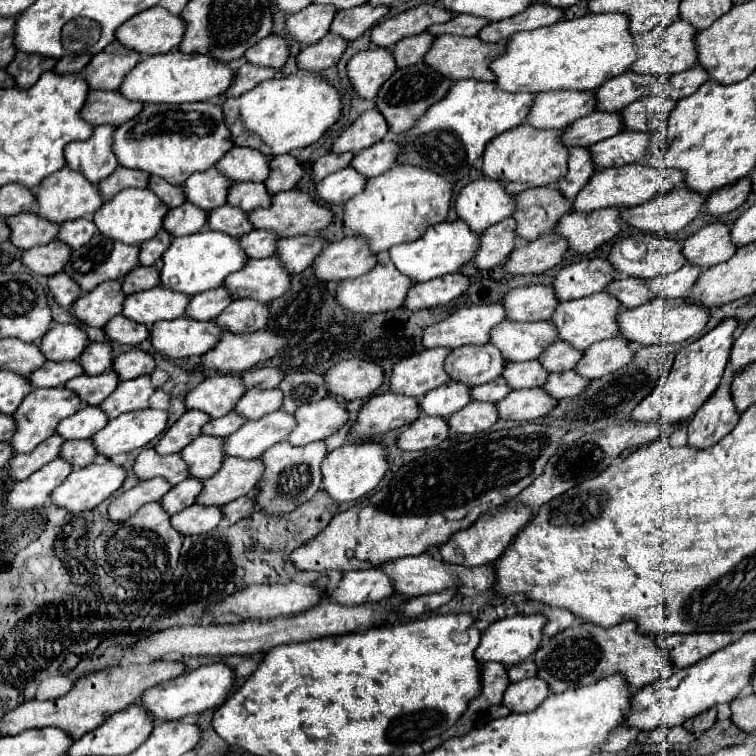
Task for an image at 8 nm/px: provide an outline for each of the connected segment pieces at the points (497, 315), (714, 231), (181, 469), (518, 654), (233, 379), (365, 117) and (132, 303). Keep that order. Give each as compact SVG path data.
M502 302L466 306L456 310L446 320L428 326L422 342L424 348L436 348L436 346L458 348L464 344L488 344L490 330L502 320L506 320L506 308Z
M722 222L706 224L684 244L686 260L702 268L726 262L734 252L736 246L730 240L730 226Z
M144 448L138 454L138 458L134 462L134 472L136 472L138 480L150 480L150 478L162 476L172 486L176 486L178 482L182 482L190 476L188 466L180 454L160 456L154 448Z
M510 616L492 622L484 632L474 658L480 662L500 662L512 666L532 656L542 642L542 628L546 618L534 616Z
M218 374L218 376L206 378L192 392L188 392L186 406L202 410L212 418L220 418L234 410L236 402L244 392L246 388L244 388L242 376Z
M378 108L364 112L340 138L334 142L332 152L360 152L376 142L380 142L388 134L388 122L384 120Z
M150 288L144 292L130 294L124 300L122 314L138 324L156 324L156 320L174 320L180 318L186 312L190 296L184 296L182 292L168 292L168 288Z

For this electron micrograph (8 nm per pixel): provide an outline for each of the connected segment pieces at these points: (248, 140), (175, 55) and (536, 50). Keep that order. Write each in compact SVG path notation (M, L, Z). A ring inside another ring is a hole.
M298 72L266 80L238 98L228 98L222 110L234 132L236 146L250 146L266 156L278 156L320 140L322 134L340 120L342 106L340 90L336 90L322 74ZM236 118L240 118L240 122Z
M174 48L166 54L142 58L140 64L136 64L136 68L132 68L132 72L126 76L124 84L120 86L120 92L128 100L146 104L162 104L162 102L182 104L182 102L212 100L224 94L232 82L234 82L234 68L230 64L212 60L210 56L204 54L184 54L178 48Z
M586 14L576 20L562 20L552 26L514 34L508 50L490 68L506 92L546 90L596 90L606 80L630 70L636 62L630 20L624 14Z

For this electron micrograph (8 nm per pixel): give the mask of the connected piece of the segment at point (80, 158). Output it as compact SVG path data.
M96 126L90 140L72 142L66 146L66 164L82 172L90 182L98 184L108 178L120 164L112 152L112 136L116 126Z

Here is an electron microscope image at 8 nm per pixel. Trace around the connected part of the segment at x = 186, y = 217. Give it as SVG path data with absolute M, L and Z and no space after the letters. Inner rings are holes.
M184 202L178 208L170 208L168 216L164 218L164 228L172 236L184 236L204 230L208 224L208 212L202 208L196 208L192 202Z

